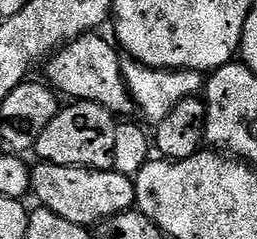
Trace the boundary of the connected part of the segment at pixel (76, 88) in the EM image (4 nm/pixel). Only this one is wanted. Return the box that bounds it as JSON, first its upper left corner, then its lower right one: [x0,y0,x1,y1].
[44,32,135,115]

